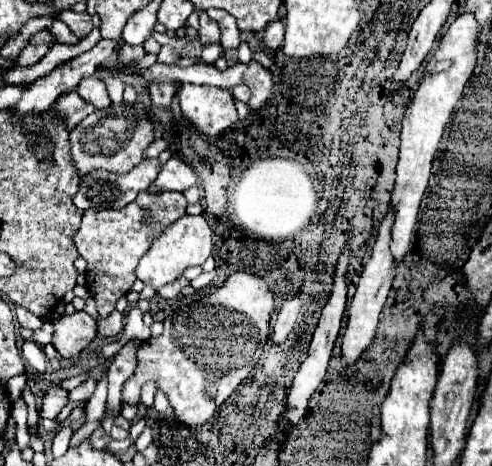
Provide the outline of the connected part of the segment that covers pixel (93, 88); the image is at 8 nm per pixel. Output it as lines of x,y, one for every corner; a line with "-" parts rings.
88,75
88,77
82,77
78,87
76,87
78,95
84,97
84,101
92,103
96,109
104,109
108,107
112,101
108,97
108,91
106,91
106,85
102,79
94,77
94,75

